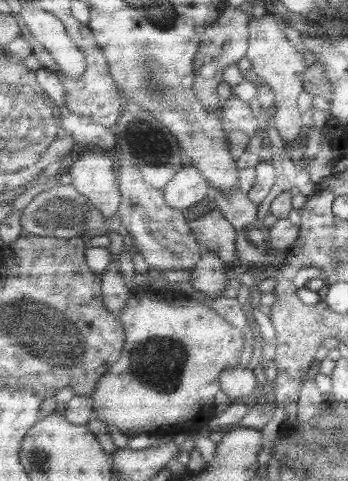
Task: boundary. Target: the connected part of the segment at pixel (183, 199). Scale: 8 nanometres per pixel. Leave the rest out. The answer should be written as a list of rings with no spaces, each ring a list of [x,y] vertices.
[[[184,167],[174,181],[170,181],[170,187],[164,189],[166,203],[178,211],[186,211],[194,205],[198,205],[202,199],[212,197],[212,187],[202,177],[202,173],[196,167]]]

